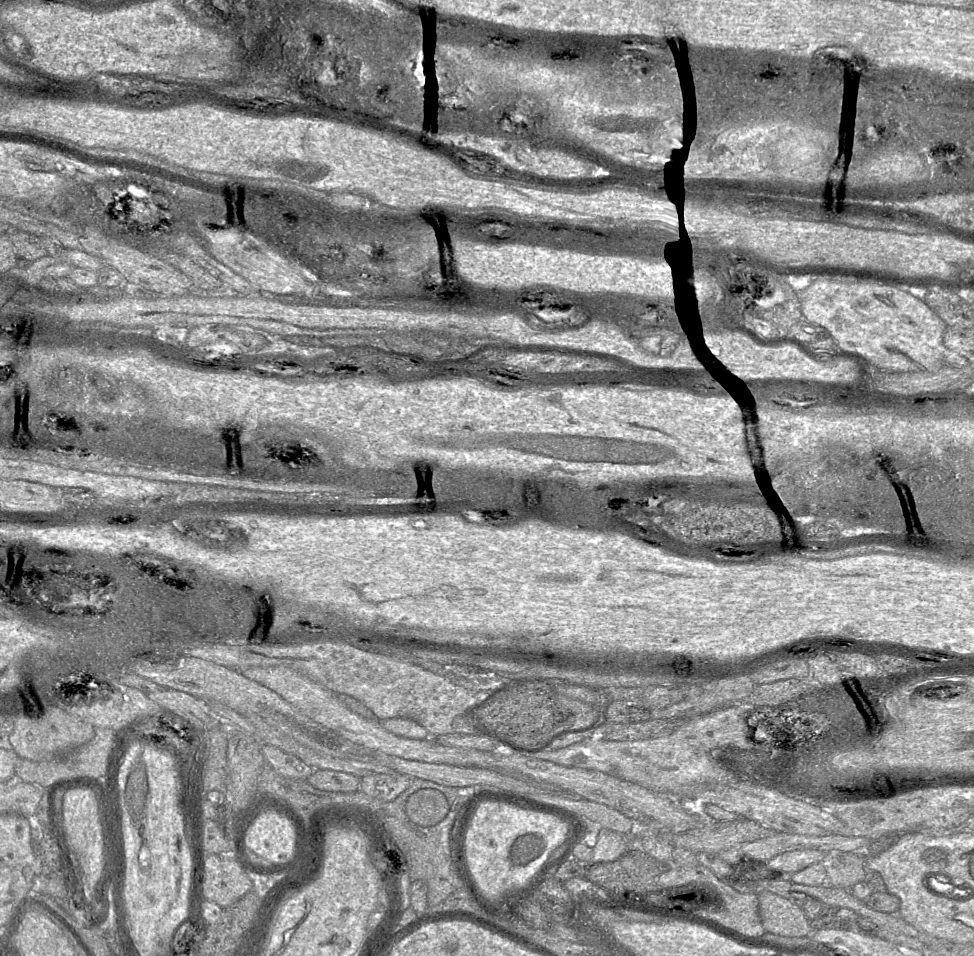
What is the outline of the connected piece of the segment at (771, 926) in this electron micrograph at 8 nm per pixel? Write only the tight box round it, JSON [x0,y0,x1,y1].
[758,891,813,937]

